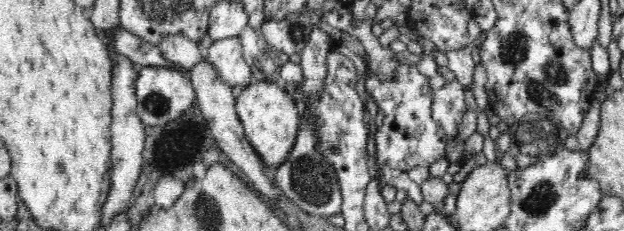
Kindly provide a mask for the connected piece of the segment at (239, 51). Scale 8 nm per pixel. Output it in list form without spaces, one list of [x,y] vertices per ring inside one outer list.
[[[239,36],[213,42],[209,49],[207,49],[207,55],[205,55],[204,59],[212,65],[212,69],[218,75],[218,79],[229,87],[233,89],[239,87],[239,91],[242,91],[251,84],[252,71],[249,64],[245,61],[243,44]]]

